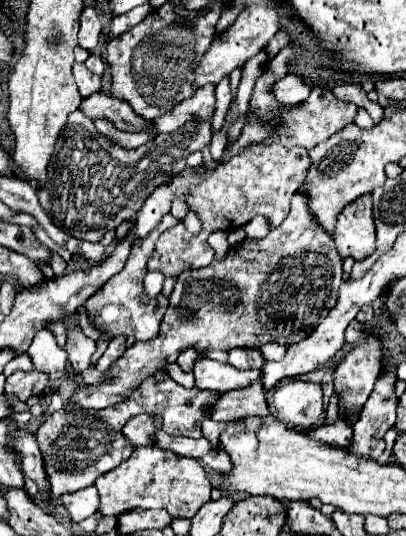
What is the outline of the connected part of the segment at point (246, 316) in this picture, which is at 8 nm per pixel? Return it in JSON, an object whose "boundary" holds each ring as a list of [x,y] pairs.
{"boundary":[[[293,194],[291,198],[291,212],[283,220],[283,224],[275,230],[271,230],[265,238],[243,238],[239,244],[231,248],[231,254],[227,254],[225,260],[217,262],[213,260],[211,266],[199,268],[199,270],[187,270],[187,274],[179,274],[177,284],[169,298],[167,316],[163,316],[161,332],[157,338],[133,344],[125,350],[125,354],[107,370],[105,384],[91,384],[77,388],[67,404],[67,412],[71,410],[103,410],[107,406],[123,402],[147,376],[155,374],[157,370],[163,370],[165,364],[175,362],[177,354],[185,348],[195,350],[207,350],[207,348],[219,348],[223,352],[229,352],[231,348],[259,348],[267,342],[279,342],[283,346],[303,340],[325,316],[331,306],[335,306],[339,284],[343,282],[343,270],[341,270],[341,256],[335,250],[335,244],[327,232],[323,232],[319,226],[315,226],[315,220],[309,214],[307,198],[303,194]]]}

